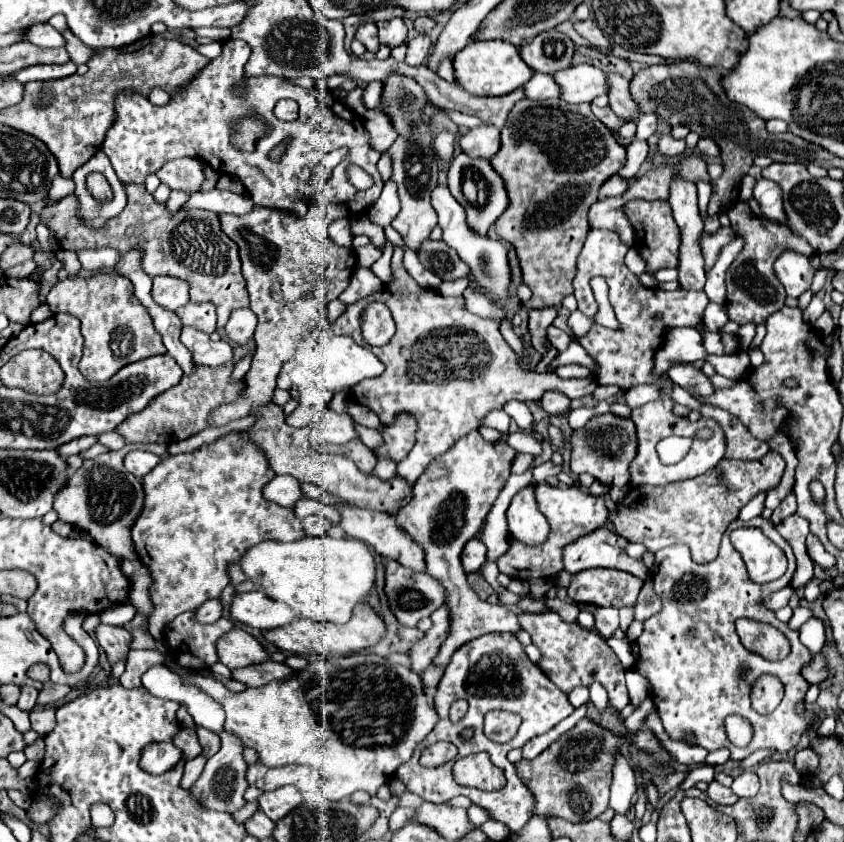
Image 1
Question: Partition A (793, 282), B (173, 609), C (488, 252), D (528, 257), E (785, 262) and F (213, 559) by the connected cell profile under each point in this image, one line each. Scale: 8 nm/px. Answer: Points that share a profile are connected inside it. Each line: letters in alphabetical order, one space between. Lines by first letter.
A E
B F
C
D

